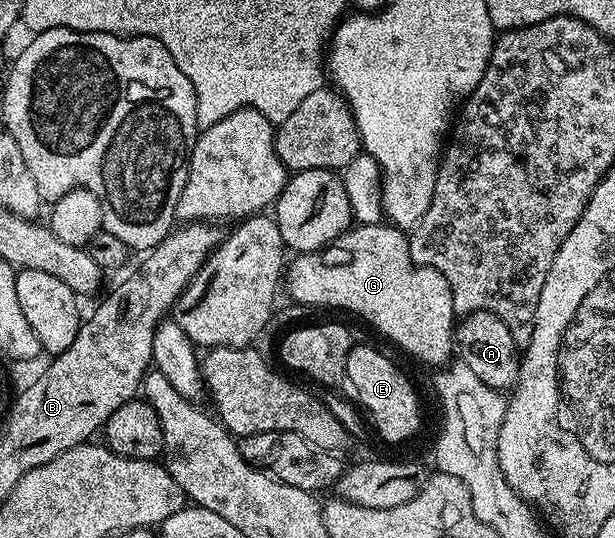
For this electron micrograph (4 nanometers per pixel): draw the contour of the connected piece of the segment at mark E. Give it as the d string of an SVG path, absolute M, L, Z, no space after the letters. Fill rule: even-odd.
M354 344L349 350L345 371L348 389L353 389L352 397L363 411L373 434L377 433L385 442L405 442L416 436L421 426L421 402L417 399L417 390L383 351Z

